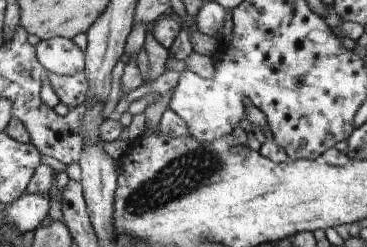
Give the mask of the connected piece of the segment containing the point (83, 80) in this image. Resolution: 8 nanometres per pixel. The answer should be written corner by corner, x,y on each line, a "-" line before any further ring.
84,69
73,75
57,75
50,72
45,72
44,75
48,77
60,103
65,104
69,110
84,105
88,100
89,77

